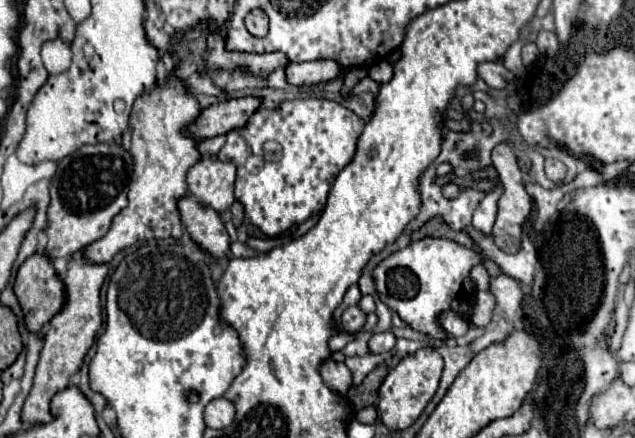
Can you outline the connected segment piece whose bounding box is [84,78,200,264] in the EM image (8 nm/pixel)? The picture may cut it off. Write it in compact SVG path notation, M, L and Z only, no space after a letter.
M170 78L166 88L154 88L152 92L140 96L134 104L130 128L132 146L130 154L134 160L134 172L128 190L128 208L114 216L110 230L100 240L84 248L84 258L90 264L108 264L112 256L132 246L138 240L148 238L182 238L182 222L176 210L176 202L186 194L186 172L200 160L196 150L196 140L184 134L184 128L200 114L200 106L184 86Z

